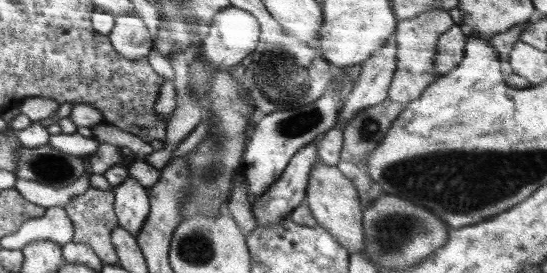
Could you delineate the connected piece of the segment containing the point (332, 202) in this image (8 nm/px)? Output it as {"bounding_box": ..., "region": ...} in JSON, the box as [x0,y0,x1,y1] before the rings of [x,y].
{"bounding_box":[305,161,365,255],"region":[[[319,161],[316,163],[313,173],[311,173],[307,191],[305,203],[318,225],[328,230],[350,252],[362,255],[365,245],[363,226],[365,207],[360,201],[359,191],[356,189],[356,184],[352,181],[352,178],[345,177],[337,166],[325,165]]]}

